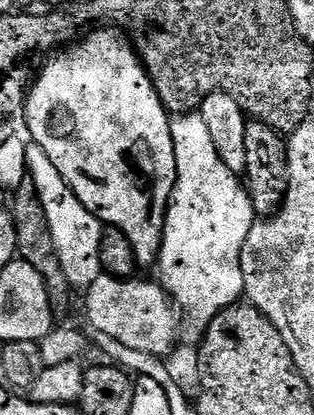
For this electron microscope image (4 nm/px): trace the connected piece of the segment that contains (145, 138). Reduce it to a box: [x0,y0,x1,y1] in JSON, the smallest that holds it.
[25,28,177,266]

